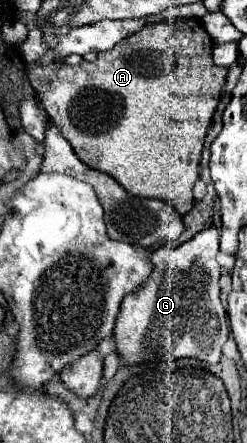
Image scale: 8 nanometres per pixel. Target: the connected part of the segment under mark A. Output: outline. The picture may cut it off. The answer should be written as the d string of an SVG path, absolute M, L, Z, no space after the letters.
M172 19L144 25L144 29L126 37L110 51L98 53L94 63L82 63L80 67L26 63L26 73L50 121L56 127L60 125L62 137L72 145L78 159L92 169L108 173L130 193L164 199L184 215L194 205L192 187L198 179L204 137L228 73L226 67L214 65L210 57L212 47L214 41L200 19Z

